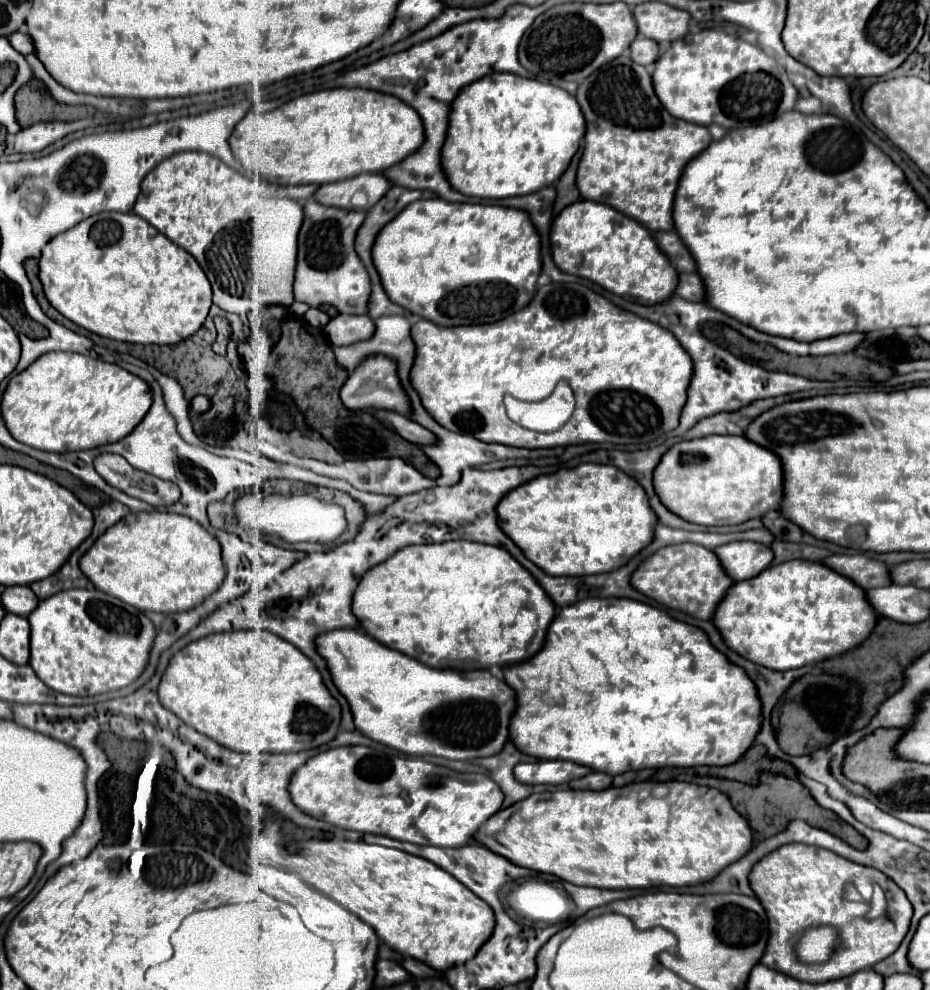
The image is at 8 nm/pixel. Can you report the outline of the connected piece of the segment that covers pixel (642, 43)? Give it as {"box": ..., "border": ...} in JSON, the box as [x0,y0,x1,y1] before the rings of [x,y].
{"box":[630,38,660,66],"border":[[[636,38],[632,44],[630,44],[630,56],[634,62],[642,64],[642,66],[648,66],[648,64],[654,64],[660,56],[660,48],[658,48],[658,42],[654,40],[648,40],[648,38]]]}

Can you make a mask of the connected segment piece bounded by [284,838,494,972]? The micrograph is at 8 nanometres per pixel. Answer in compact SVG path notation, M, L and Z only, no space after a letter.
M332 838L304 840L300 842L298 852L290 856L284 854L284 858L290 870L298 872L306 884L320 890L322 894L356 914L368 926L372 926L378 938L390 948L398 950L402 956L412 956L438 972L446 972L450 966L468 960L490 938L494 930L494 914L490 906L486 906L486 902L466 890L466 886L462 886L440 866L434 866L424 858L416 858L414 854L366 842Z

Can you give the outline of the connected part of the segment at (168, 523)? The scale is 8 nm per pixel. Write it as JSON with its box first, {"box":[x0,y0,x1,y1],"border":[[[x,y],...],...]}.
{"box":[80,512,224,612],"border":[[[130,512],[128,518],[122,518],[110,526],[82,556],[80,560],[82,574],[102,592],[138,608],[150,612],[184,612],[206,596],[210,596],[224,580],[224,562],[220,556],[218,540],[206,532],[198,522],[188,516],[170,514],[170,512]]]}

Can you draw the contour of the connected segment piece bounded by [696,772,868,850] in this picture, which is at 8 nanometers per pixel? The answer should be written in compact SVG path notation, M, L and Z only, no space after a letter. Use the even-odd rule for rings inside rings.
M762 772L756 786L734 782L734 780L712 778L712 776L706 776L706 778L704 776L698 776L696 782L698 784L706 784L706 786L714 786L714 788L718 788L720 792L724 792L730 798L732 806L748 820L748 824L750 824L750 828L754 832L754 842L760 842L764 838L770 838L772 834L784 830L786 828L786 822L792 822L794 818L798 818L798 820L804 820L804 822L812 824L814 828L828 830L830 834L834 834L834 836L842 838L844 842L848 842L852 848L864 850L868 846L868 840L864 836L860 840L860 834L850 824L842 822L834 812L822 808L822 814L820 814L820 806L812 800L812 796L808 794L808 790L798 780L792 780L792 778L786 778L786 776L778 776L778 774L770 774L770 772ZM804 792L806 792L806 800L804 800ZM772 814L774 814L774 820L772 820Z

